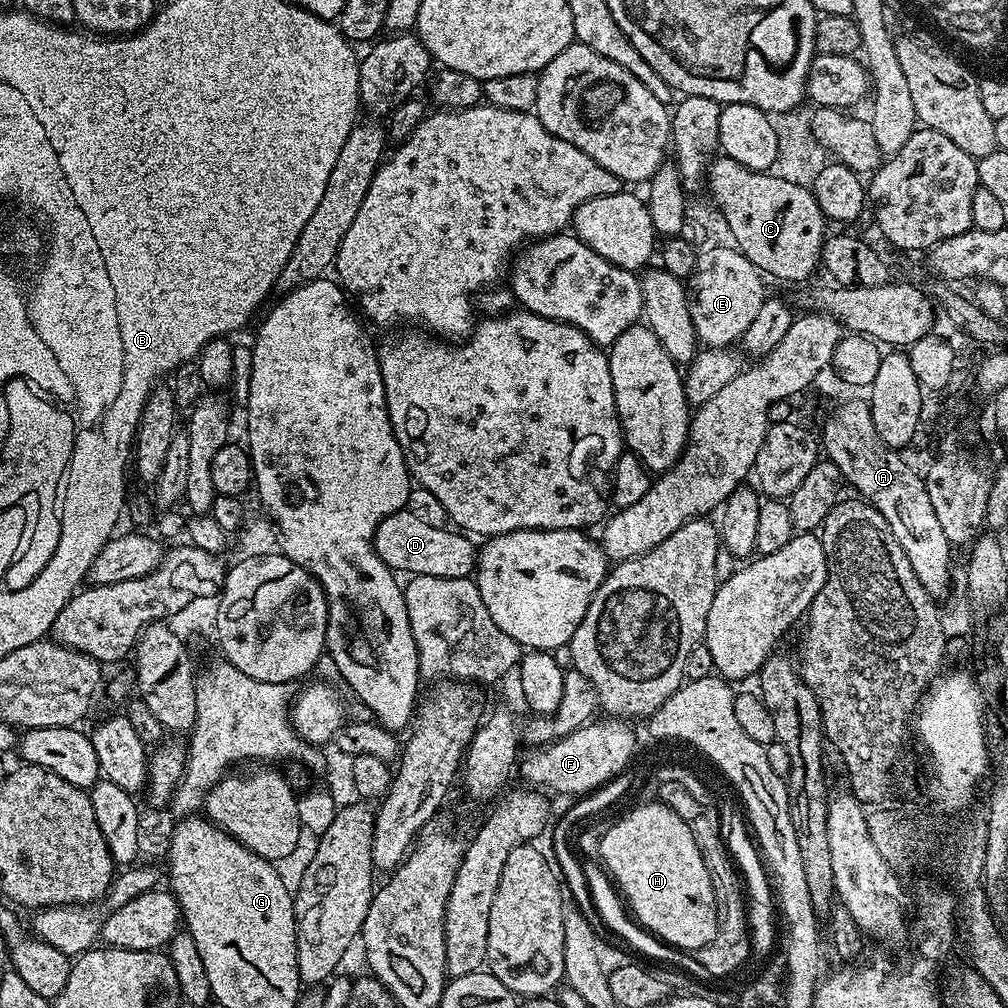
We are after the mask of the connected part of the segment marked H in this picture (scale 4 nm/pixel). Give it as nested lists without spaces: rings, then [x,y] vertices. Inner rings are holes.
[[[655,803],[640,804],[630,809],[617,824],[609,823],[601,839],[599,859],[622,893],[631,915],[647,931],[673,948],[695,950],[706,946],[716,936],[714,886],[710,886],[710,874],[694,842],[694,834],[690,834],[690,826],[686,826],[667,804]]]

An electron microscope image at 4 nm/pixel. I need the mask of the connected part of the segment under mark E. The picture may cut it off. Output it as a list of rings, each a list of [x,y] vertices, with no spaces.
[[[713,248],[697,255],[689,308],[696,337],[705,347],[729,347],[743,337],[758,316],[762,302],[768,299],[763,280],[763,273],[738,250]]]

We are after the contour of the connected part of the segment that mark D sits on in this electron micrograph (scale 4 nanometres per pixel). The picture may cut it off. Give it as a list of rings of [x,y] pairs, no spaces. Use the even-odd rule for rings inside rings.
[[[403,508],[383,519],[375,531],[375,552],[392,571],[408,576],[468,578],[475,573],[478,548],[465,533],[438,528]]]

